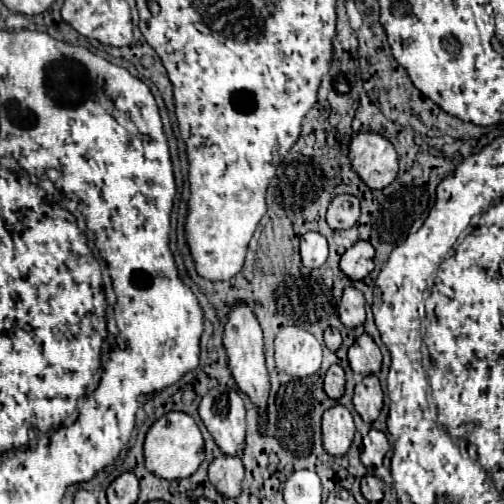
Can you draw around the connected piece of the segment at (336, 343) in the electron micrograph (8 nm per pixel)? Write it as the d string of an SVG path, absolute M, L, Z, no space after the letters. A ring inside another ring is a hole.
M327 328L325 330L325 344L331 352L337 352L339 346L341 346L341 334L337 328Z

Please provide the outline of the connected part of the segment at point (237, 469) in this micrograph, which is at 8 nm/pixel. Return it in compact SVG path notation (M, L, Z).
M219 456L209 466L209 480L225 498L237 498L243 482L243 462L239 456Z

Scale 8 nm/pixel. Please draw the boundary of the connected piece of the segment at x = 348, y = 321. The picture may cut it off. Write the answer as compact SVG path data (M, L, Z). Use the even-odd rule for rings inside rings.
M347 288L343 292L343 300L339 306L339 318L345 328L361 330L365 322L365 298L357 288Z

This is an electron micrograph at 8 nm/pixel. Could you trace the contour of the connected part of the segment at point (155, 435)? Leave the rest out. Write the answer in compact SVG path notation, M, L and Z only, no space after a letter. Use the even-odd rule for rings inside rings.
M167 412L147 432L145 438L145 466L159 478L179 480L189 478L205 460L205 444L199 426L185 412Z

